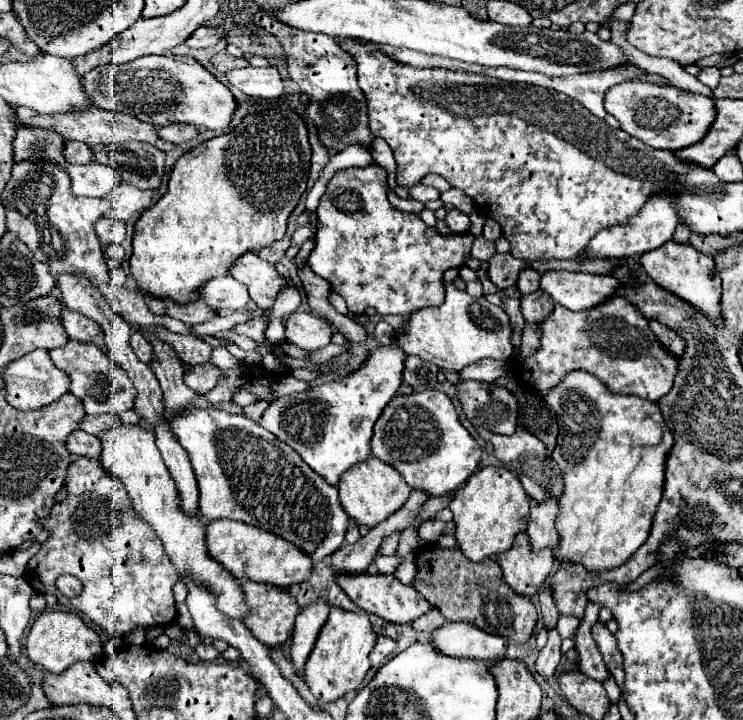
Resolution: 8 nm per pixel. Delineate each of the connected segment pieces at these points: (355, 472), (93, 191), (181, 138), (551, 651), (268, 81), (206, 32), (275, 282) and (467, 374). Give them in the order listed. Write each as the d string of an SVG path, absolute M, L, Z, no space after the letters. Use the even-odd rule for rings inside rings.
M368 458L356 466L352 466L342 478L340 478L340 504L344 506L346 514L352 516L358 524L364 524L368 528L376 526L378 522L386 520L390 514L394 514L410 496L408 484L404 478L396 472L396 468L384 464L378 458Z
M100 162L68 164L68 174L72 178L72 192L76 196L104 198L112 188L120 184L120 176Z
M170 124L170 126L162 126L158 128L158 136L162 140L168 140L172 144L182 144L182 142L188 142L192 138L198 136L198 128L196 126L190 126L190 124Z
M548 630L548 644L540 650L536 660L536 672L544 678L552 678L556 674L556 666L560 662L560 636L556 630Z
M248 66L248 68L228 72L226 78L230 80L230 84L234 84L236 88L240 88L244 94L248 94L252 98L274 100L274 98L286 96L282 76L274 66L270 66L270 68Z
M200 26L198 32L192 32L192 38L186 40L186 46L190 46L190 48L208 48L208 46L214 46L222 36L224 36L222 30Z
M258 252L244 254L236 266L232 266L230 274L248 286L250 298L262 312L270 310L278 292L288 286L288 278L278 274L274 264L262 260Z
M480 360L480 364L472 364L460 372L460 380L484 380L484 382L494 382L500 376L504 376L506 370L502 362L496 360Z

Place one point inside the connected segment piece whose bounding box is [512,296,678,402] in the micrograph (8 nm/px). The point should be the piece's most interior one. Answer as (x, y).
(614, 342)

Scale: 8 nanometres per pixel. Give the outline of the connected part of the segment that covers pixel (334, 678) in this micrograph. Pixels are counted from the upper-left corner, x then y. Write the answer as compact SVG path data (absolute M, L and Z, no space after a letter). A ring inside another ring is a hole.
M330 608L330 616L326 624L322 626L316 644L306 660L306 668L302 672L304 682L308 684L310 692L318 698L320 704L328 704L338 700L350 690L356 690L362 680L366 678L366 672L370 670L368 654L372 652L376 644L376 634L372 630L372 624L368 616L352 614L342 608Z

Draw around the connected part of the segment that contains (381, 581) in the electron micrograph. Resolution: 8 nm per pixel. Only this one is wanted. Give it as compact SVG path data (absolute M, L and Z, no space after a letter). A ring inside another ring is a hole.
M338 572L336 582L342 586L342 590L352 598L354 604L358 604L362 610L366 610L368 614L376 614L388 622L394 624L410 624L414 622L418 616L426 614L428 610L432 610L432 606L424 600L424 596L412 588L402 584L396 576L386 576L386 574L344 574Z

